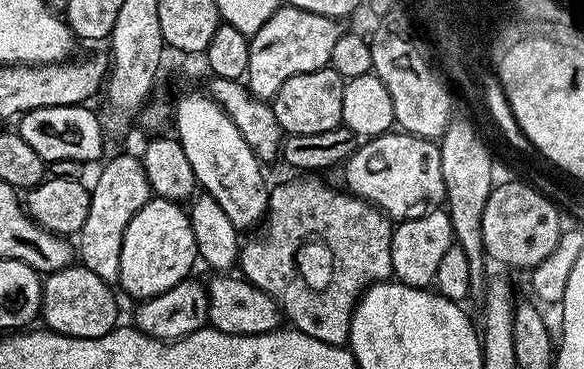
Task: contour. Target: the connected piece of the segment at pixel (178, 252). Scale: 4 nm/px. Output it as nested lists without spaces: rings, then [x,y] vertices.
[[[150,197],[143,209],[131,217],[131,225],[127,225],[127,233],[123,233],[119,287],[133,301],[144,301],[159,293],[167,293],[167,289],[190,278],[192,271],[189,270],[198,259],[188,210],[170,199]]]

